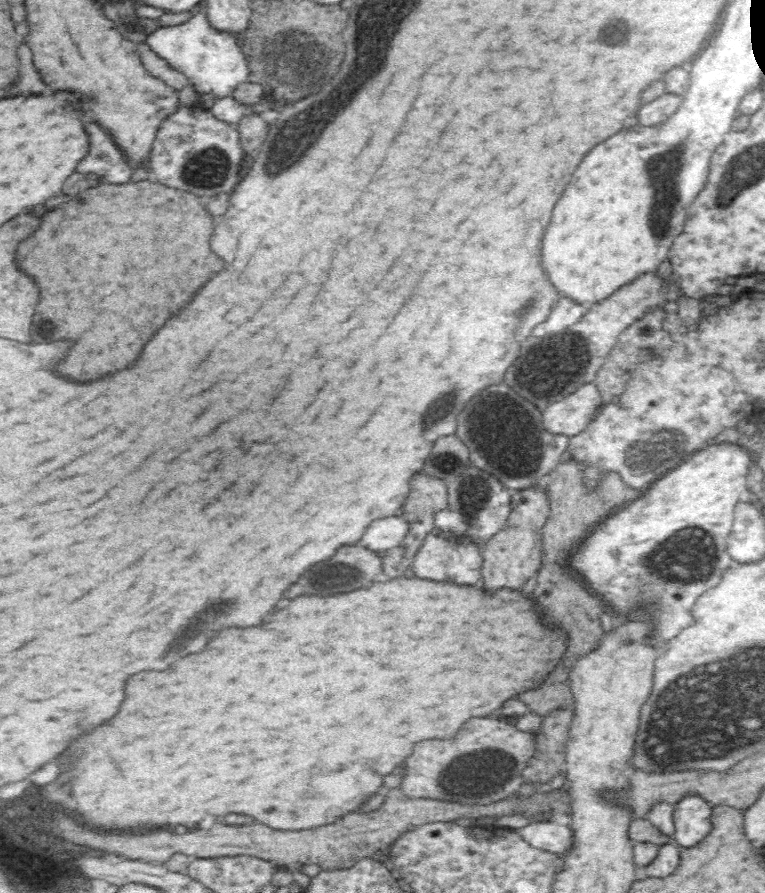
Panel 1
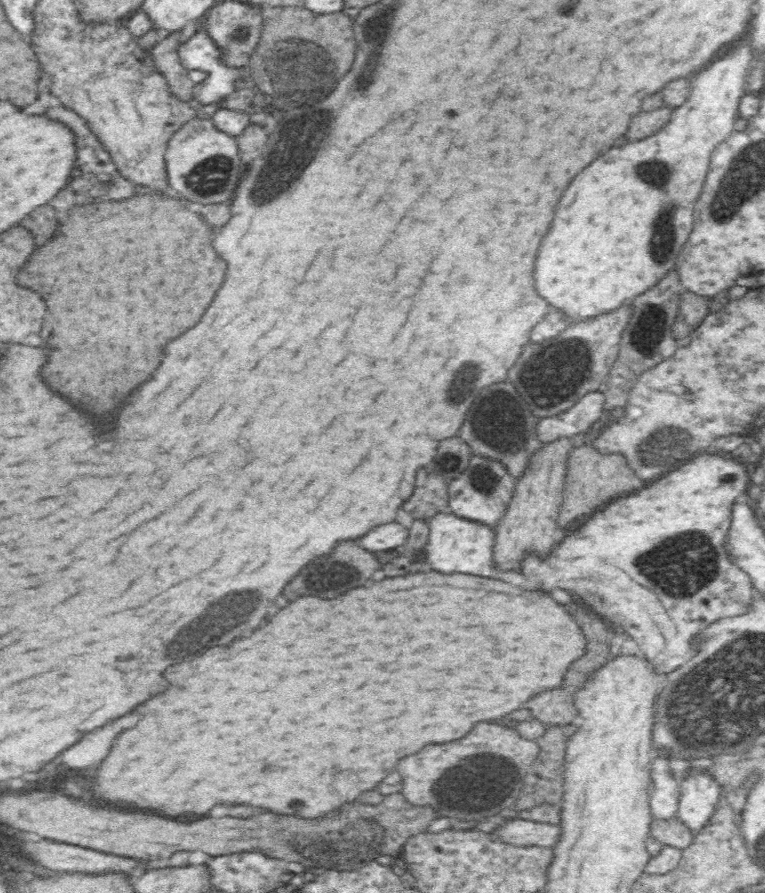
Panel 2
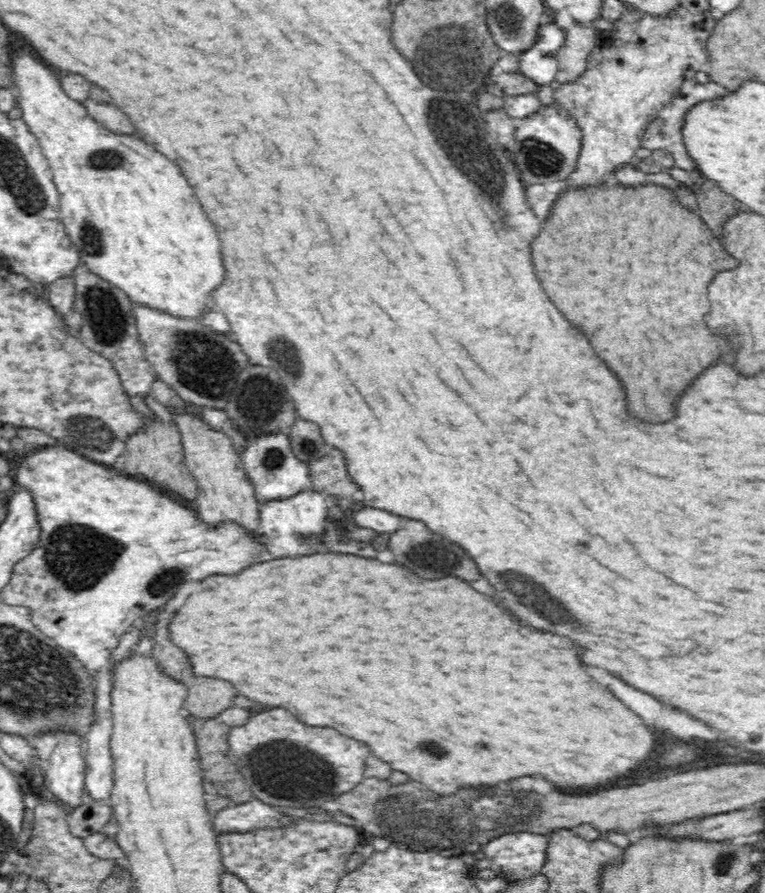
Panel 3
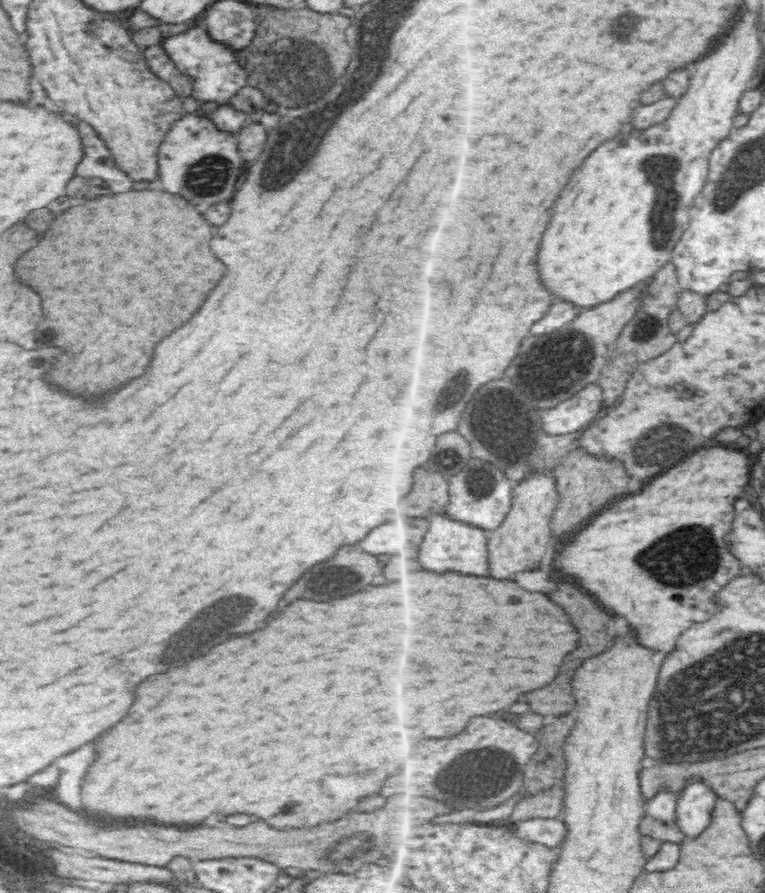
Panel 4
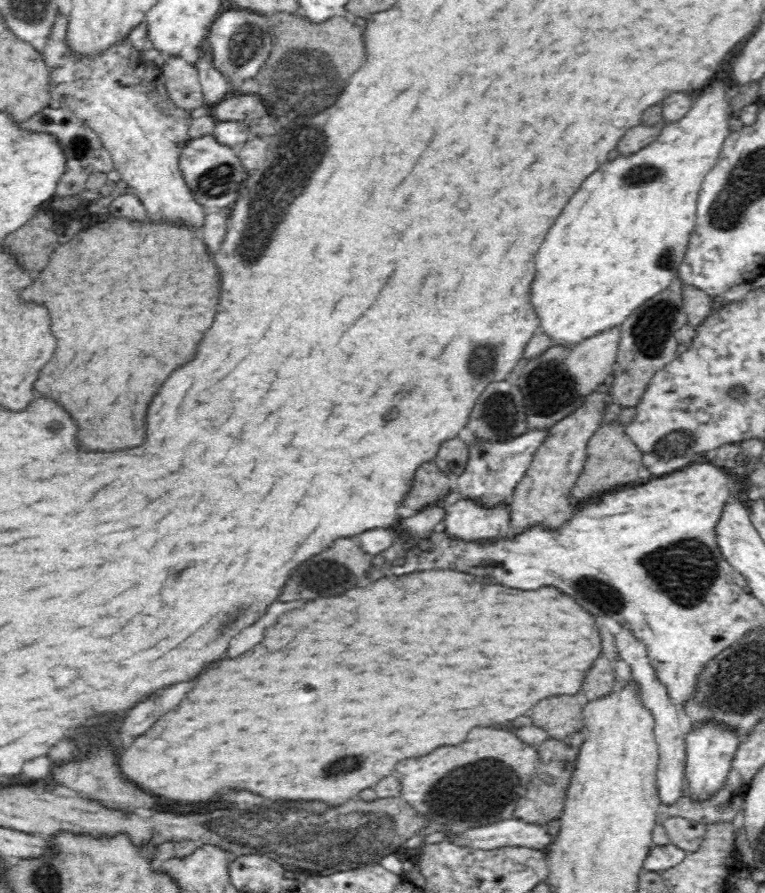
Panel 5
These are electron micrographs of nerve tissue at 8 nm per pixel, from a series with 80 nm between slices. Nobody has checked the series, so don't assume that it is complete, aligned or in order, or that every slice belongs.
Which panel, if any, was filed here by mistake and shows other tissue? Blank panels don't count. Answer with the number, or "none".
none

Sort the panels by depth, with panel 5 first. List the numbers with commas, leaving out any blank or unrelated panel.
5, 3, 2, 4, 1

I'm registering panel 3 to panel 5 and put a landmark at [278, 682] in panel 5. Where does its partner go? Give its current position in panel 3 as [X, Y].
[485, 662]

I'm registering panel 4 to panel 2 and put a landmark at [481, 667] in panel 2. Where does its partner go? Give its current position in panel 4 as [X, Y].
[481, 663]

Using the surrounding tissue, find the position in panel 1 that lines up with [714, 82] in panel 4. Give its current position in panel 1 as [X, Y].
[714, 86]

